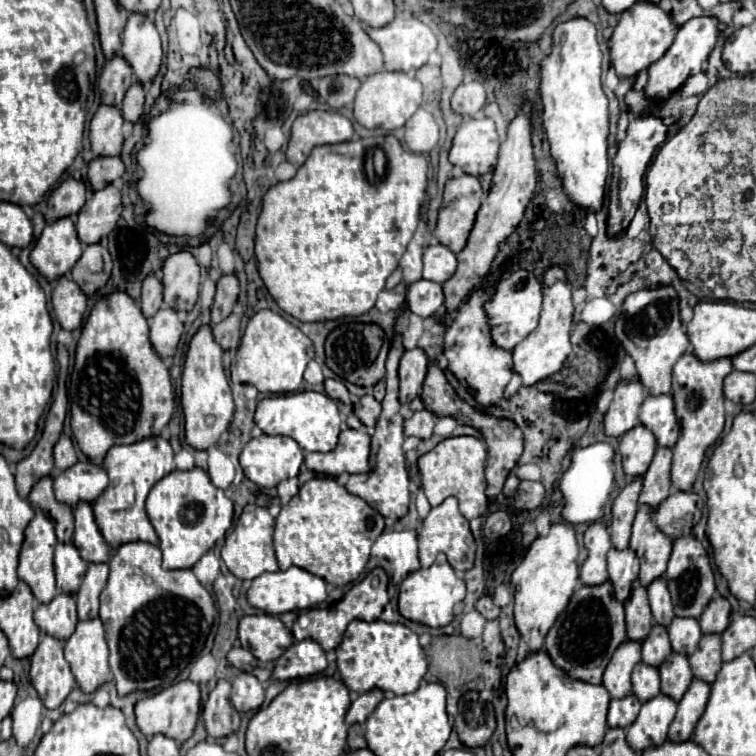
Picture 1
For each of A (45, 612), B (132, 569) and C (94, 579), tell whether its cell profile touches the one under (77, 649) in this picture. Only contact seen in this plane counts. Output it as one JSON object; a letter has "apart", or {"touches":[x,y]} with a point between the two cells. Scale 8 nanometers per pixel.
{"A":{"touches":[72,632]},"B":{"touches":[107,646]},"C":{"touches":[89,618]}}

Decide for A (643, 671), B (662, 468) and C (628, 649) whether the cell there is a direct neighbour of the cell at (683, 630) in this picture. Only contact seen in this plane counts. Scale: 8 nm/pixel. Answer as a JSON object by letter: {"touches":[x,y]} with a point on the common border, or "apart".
{"A":"apart","B":"apart","C":"apart"}

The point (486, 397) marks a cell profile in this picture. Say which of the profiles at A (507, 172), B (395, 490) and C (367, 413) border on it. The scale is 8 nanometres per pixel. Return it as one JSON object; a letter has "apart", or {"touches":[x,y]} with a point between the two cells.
{"A":{"touches":[463,302]},"B":"apart","C":"apart"}

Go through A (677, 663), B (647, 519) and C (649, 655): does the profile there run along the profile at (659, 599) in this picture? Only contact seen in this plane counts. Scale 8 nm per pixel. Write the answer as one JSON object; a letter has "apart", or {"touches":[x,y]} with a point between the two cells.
{"A":"apart","B":{"touches":[654,579]},"C":{"touches":[660,624]}}

